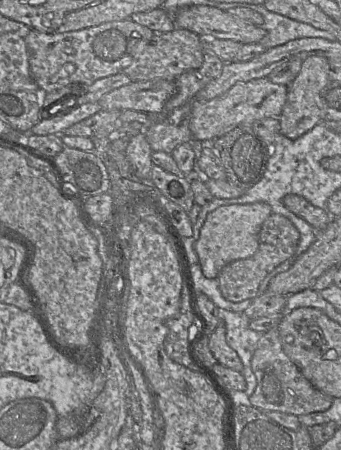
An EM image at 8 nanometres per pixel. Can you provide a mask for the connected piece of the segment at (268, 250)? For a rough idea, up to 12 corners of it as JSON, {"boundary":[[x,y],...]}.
{"boundary":[[271,213],[254,255],[219,272],[231,302],[257,297],[262,280],[293,256],[299,231]]}

